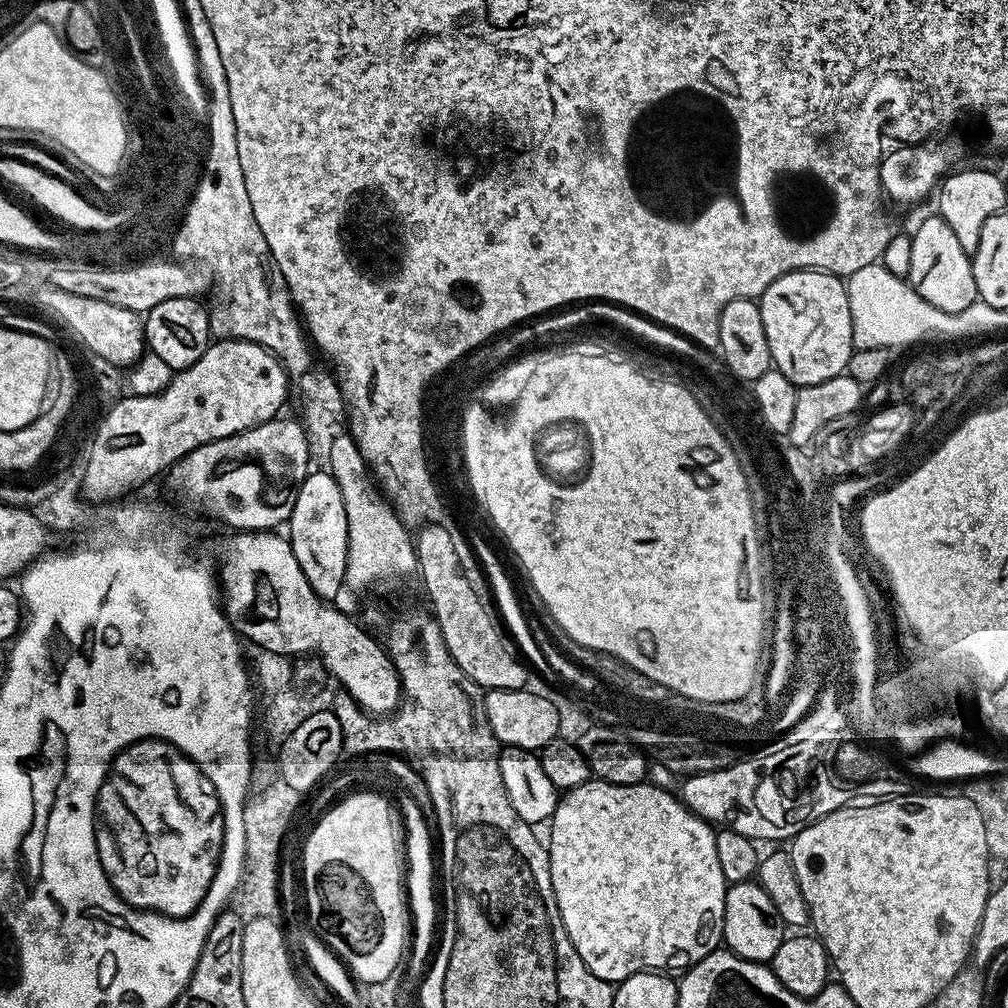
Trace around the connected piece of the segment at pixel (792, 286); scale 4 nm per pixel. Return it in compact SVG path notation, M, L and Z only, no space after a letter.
M791 272L768 287L758 297L762 326L766 329L766 342L770 342L770 354L775 371L781 372L791 384L803 386L814 382L826 382L826 378L841 375L850 362L852 347L852 319L845 281L828 272Z

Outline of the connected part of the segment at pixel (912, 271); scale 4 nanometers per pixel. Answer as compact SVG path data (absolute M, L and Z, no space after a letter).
M939 214L928 216L916 232L911 233L910 266L908 267L907 281L912 289L930 306L943 312L961 312L966 306L977 303L976 287L974 286L974 270L972 257L958 243L954 230L946 226L946 222Z

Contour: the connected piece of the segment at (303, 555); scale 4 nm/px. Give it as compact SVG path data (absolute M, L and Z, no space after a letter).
M309 471L307 478L300 483L292 517L286 525L286 539L291 542L294 558L298 558L298 566L302 566L302 574L306 574L306 582L310 582L314 594L318 594L321 600L335 601L335 596L346 588L348 527L346 506L342 506L342 490L338 490L338 482L331 472Z

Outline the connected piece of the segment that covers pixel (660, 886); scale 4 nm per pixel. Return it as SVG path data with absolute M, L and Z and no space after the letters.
M589 778L582 786L567 789L557 799L556 812L552 815L550 827L552 827L552 841L549 839L546 847L550 862L550 878L554 886L560 917L566 926L566 934L574 950L578 950L582 962L595 976L609 982L619 982L636 972L645 970L668 970L664 968L687 970L721 947L724 935L724 903L728 884L722 874L722 865L718 862L716 832L707 820L703 820L701 816L695 816L684 805L679 795L673 794L667 788L659 788L647 782L611 784L605 780Z

